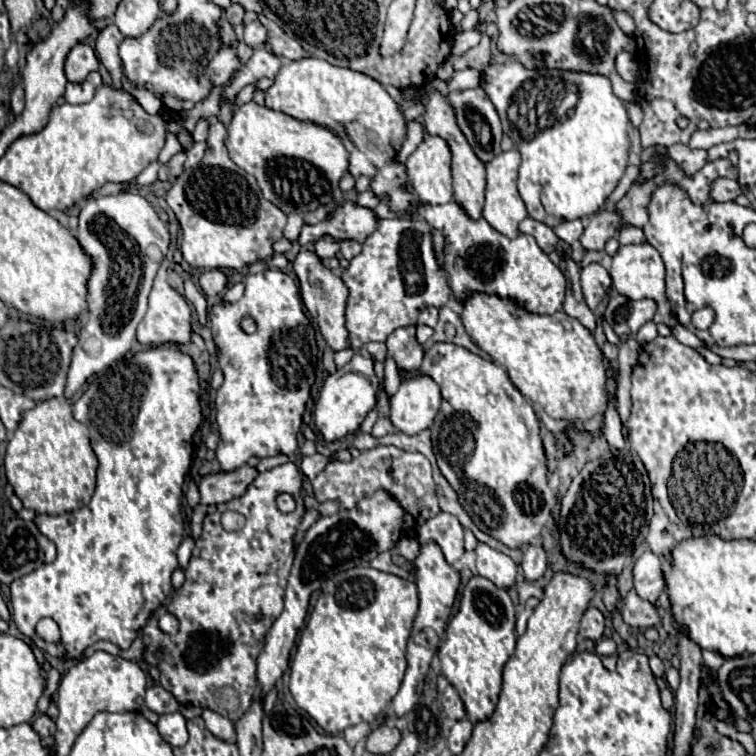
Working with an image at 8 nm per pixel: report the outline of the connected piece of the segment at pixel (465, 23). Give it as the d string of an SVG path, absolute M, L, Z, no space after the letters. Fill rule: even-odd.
M471 9L470 12L464 16L459 24L454 25L454 30L456 31L455 33L472 29L475 26L478 17L478 11Z

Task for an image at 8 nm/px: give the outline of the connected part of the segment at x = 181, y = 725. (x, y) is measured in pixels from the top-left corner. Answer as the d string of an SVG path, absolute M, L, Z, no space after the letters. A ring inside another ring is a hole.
M179 712L161 714L159 722L157 722L157 730L165 738L165 742L169 742L171 746L183 746L189 738L185 718Z

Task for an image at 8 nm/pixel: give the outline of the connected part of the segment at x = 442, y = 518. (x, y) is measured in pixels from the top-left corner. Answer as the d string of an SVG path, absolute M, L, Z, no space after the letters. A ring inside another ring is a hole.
M441 512L429 518L425 524L421 524L421 528L417 530L417 536L419 536L419 542L429 542L429 540L437 542L449 564L459 560L465 552L463 550L463 526L453 514Z

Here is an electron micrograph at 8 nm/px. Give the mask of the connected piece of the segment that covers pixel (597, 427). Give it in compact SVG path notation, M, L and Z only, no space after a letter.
M469 294L463 302L461 322L471 336L471 340L485 350L495 362L501 362L507 368L511 382L519 388L519 392L539 402L551 418L567 418L573 420L581 430L589 430L599 434L603 424L603 410L607 406L605 392L605 360L601 350L597 348L591 332L579 324L579 320L567 316L565 312L555 314L533 314L511 302L509 298L497 298L497 294Z

